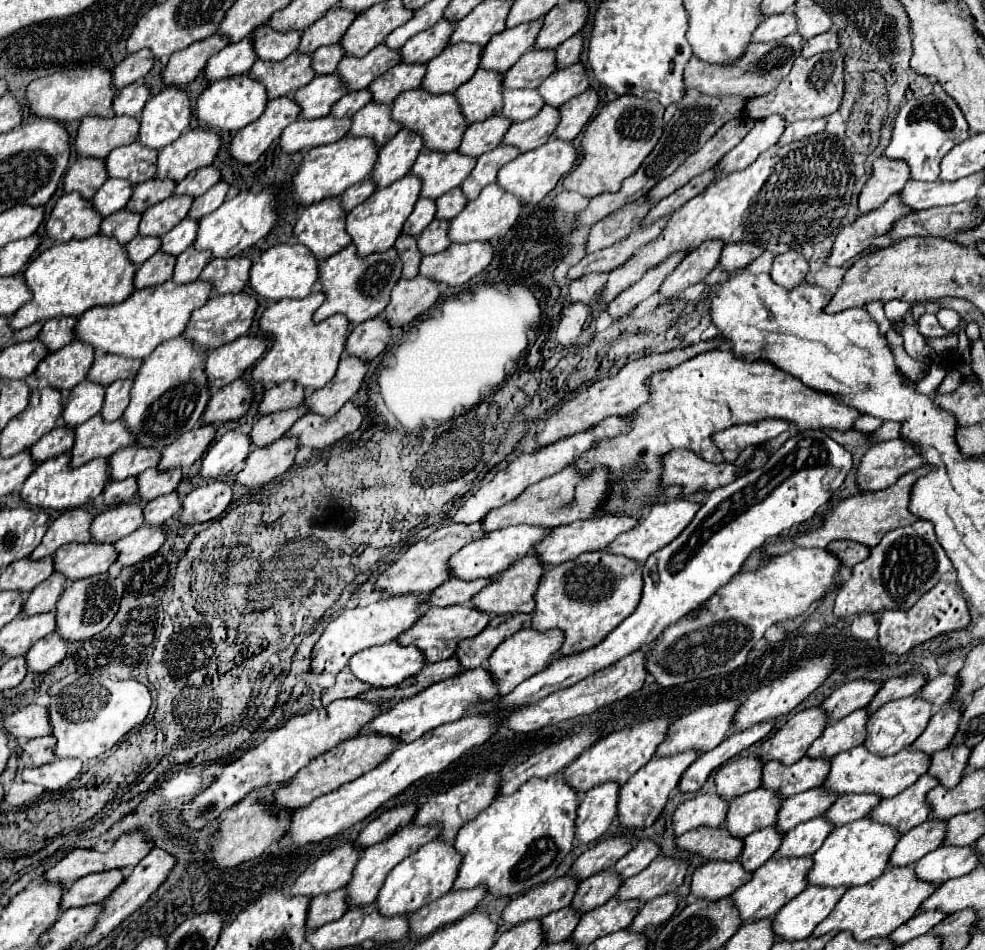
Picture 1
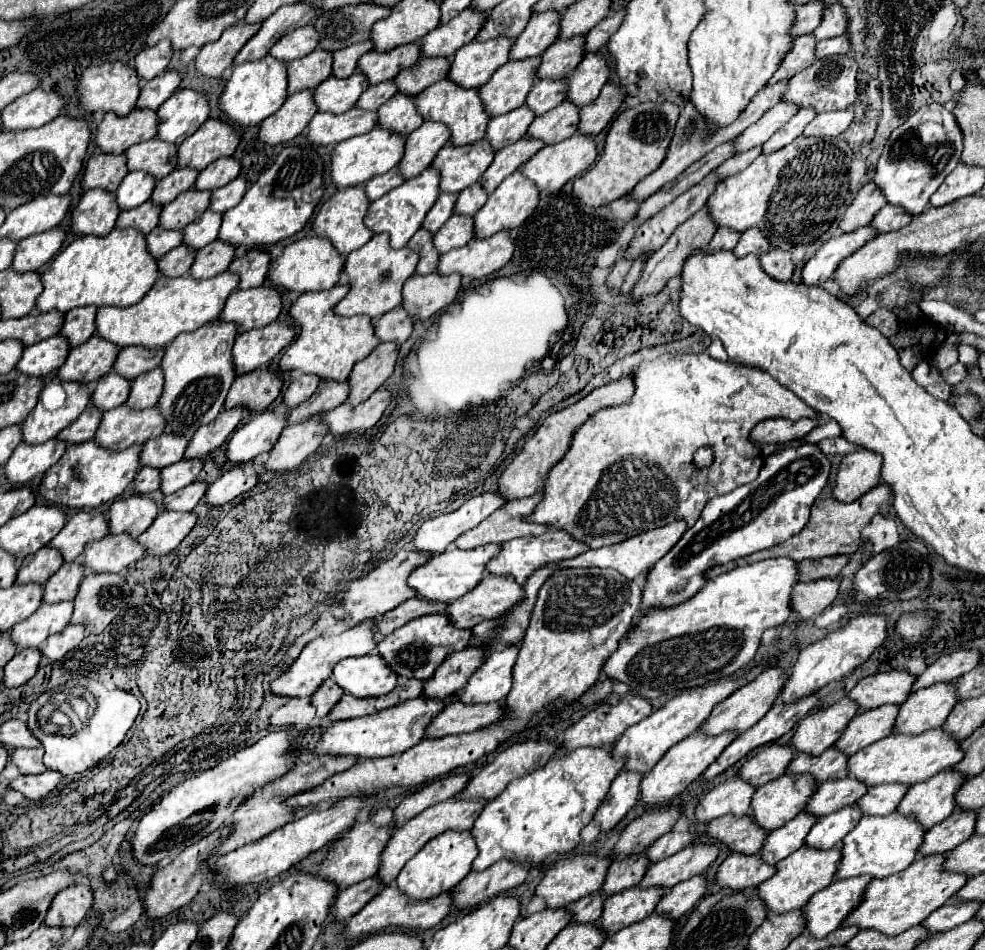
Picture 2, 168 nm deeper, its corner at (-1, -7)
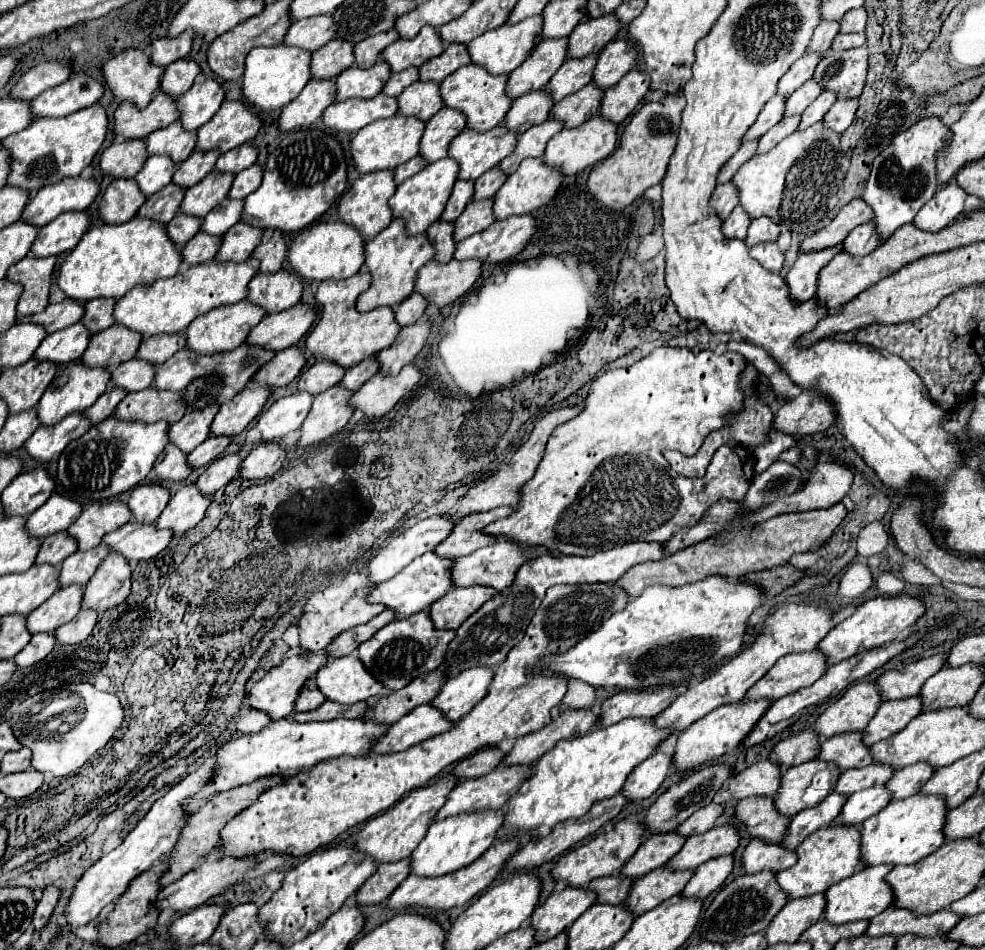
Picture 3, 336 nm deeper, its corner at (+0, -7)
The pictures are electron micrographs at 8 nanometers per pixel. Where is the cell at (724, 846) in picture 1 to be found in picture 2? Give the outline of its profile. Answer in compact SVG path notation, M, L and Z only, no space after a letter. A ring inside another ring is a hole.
M720 816L708 824L708 836L718 840L718 844L728 846L732 852L756 854L760 852L768 830L756 826L752 816Z

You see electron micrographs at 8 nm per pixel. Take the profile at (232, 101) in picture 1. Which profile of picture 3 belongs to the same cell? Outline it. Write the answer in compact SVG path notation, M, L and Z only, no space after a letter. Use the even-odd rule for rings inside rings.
M269 46L269 48L255 48L245 58L245 74L243 74L243 100L259 112L271 112L289 104L309 82L309 58L311 54L293 48L293 46Z

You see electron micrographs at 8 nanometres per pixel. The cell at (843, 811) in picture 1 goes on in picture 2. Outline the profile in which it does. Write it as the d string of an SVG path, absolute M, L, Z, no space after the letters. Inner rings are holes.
M884 784L884 786L872 786L864 798L858 800L858 806L866 816L884 816L898 808L900 800L908 792L908 786L904 784Z

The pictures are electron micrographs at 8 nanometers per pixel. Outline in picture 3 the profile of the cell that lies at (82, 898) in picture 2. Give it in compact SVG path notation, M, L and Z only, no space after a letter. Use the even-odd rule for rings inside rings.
M47 886L43 890L43 896L41 900L37 902L37 908L35 908L35 914L33 914L33 924L35 924L35 930L43 930L59 902L59 896L61 896L61 890L55 888L55 886Z

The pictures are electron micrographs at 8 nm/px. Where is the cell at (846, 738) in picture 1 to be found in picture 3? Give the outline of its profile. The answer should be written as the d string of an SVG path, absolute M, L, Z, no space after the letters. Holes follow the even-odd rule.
M905 698L905 700L887 700L879 706L875 718L863 730L863 744L871 746L879 740L885 740L899 730L903 730L917 714L921 712L921 698Z

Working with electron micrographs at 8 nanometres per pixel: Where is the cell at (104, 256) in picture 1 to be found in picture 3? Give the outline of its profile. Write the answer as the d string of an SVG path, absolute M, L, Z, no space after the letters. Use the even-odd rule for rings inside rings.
M133 218L119 226L95 226L83 234L79 244L65 256L57 286L67 298L85 304L93 298L123 298L135 286L151 286L159 278L171 278L181 266L181 254L169 240L165 224L149 218Z

